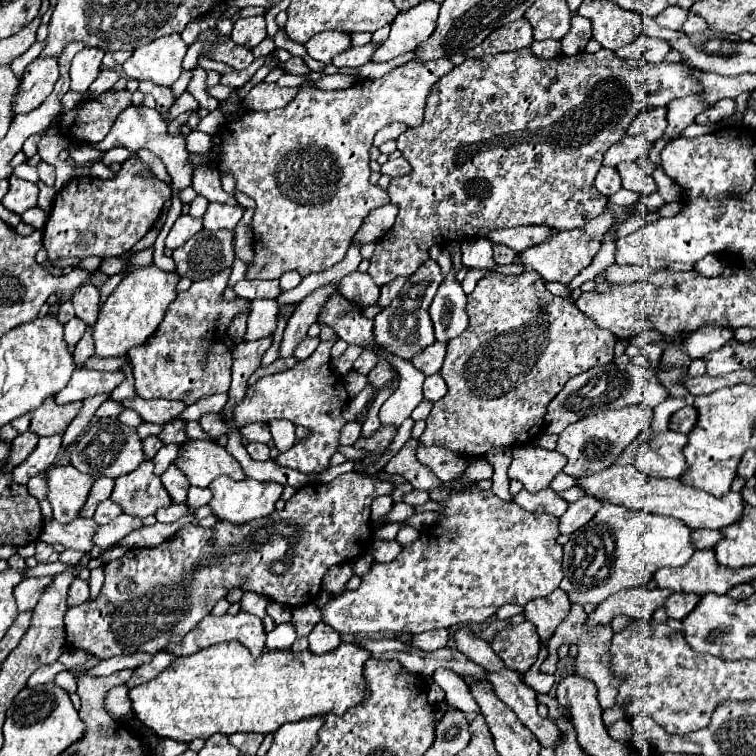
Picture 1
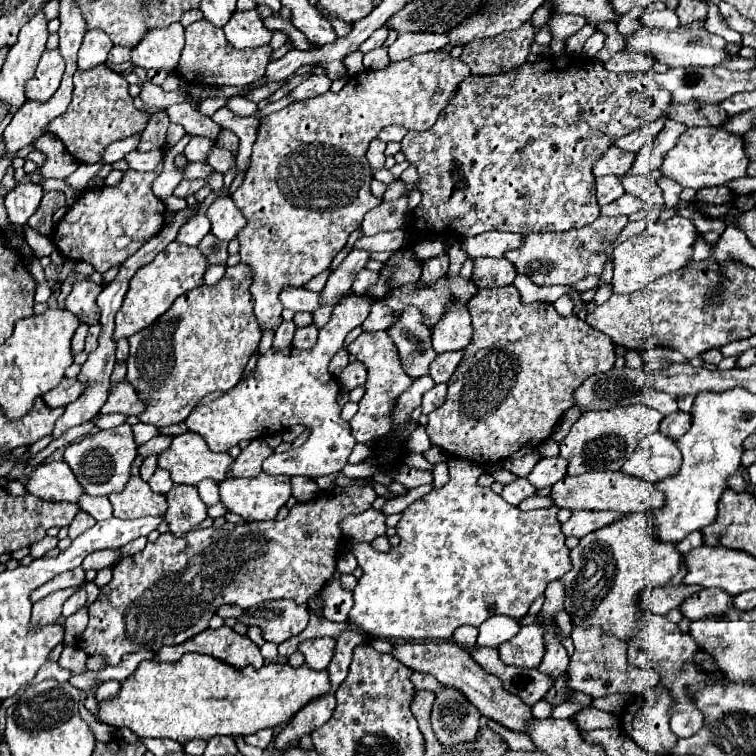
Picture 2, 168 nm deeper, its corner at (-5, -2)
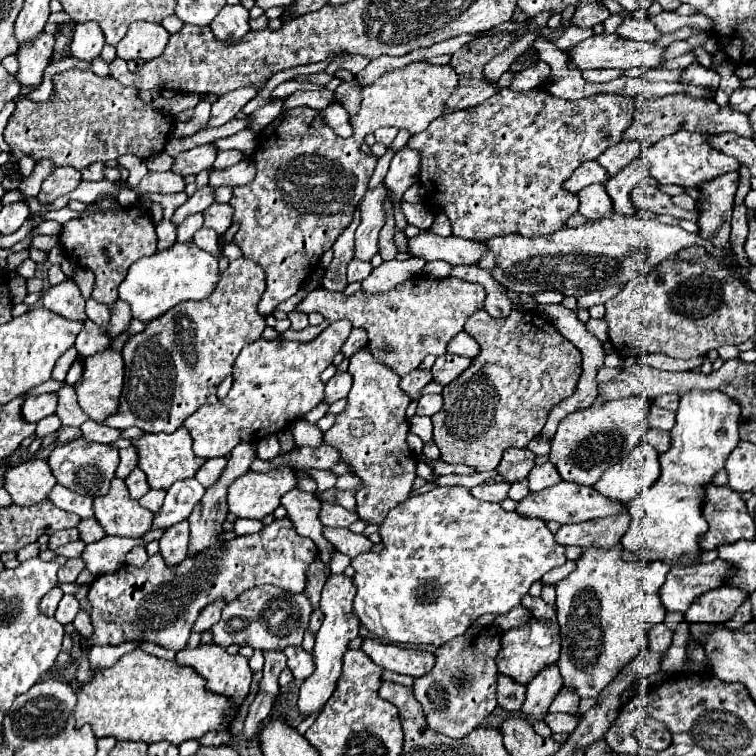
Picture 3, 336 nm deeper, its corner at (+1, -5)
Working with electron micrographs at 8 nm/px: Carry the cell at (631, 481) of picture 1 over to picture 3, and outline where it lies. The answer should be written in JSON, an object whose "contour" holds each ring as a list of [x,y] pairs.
{"contour":[[[560,481],[556,487],[546,487],[538,493],[530,493],[528,497],[524,497],[518,503],[518,513],[526,515],[526,517],[540,517],[544,521],[558,521],[558,523],[582,523],[582,521],[590,521],[590,519],[598,519],[598,517],[608,517],[608,515],[616,515],[618,511],[626,511],[628,505],[624,503],[614,503],[612,499],[606,499],[602,493],[598,493],[594,487],[586,487],[586,485],[576,485],[570,481]]]}

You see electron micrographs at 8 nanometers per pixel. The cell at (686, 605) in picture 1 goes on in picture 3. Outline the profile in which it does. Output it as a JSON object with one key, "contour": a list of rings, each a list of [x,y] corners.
{"contour":[[[716,587],[694,599],[694,603],[684,613],[686,623],[726,623],[746,597],[748,593],[736,587]]]}

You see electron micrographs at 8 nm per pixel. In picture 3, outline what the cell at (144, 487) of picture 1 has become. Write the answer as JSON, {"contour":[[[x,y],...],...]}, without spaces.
{"contour":[[[112,479],[110,491],[104,497],[94,499],[94,513],[106,535],[118,537],[142,537],[154,519],[152,511],[146,511],[136,499],[130,499],[124,479]]]}

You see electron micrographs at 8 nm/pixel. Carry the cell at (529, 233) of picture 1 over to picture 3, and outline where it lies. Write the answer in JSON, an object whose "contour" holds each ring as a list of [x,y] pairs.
{"contour":[[[424,231],[408,241],[408,249],[426,261],[442,259],[452,265],[474,265],[482,259],[486,243],[470,241],[462,237],[438,237],[432,231]]]}

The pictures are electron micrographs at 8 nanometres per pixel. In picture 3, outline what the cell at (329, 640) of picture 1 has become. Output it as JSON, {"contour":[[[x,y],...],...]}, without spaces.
{"contour":[[[286,647],[286,657],[288,657],[288,667],[294,673],[294,679],[304,681],[310,673],[314,673],[314,655],[304,651],[302,647]]]}

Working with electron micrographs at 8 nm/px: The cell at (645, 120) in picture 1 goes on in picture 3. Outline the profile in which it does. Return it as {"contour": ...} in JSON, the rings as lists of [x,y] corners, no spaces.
{"contour":[[[622,139],[620,143],[612,145],[610,149],[606,149],[600,157],[598,157],[598,163],[608,171],[608,175],[616,175],[622,167],[626,167],[638,153],[640,153],[640,143],[638,141],[628,141],[628,139]]]}

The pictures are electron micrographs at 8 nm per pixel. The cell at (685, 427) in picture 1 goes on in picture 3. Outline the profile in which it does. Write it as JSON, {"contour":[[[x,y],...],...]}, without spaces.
{"contour":[[[648,429],[646,435],[644,435],[644,441],[650,443],[660,453],[664,453],[670,447],[670,433],[668,431],[658,431],[658,429]]]}

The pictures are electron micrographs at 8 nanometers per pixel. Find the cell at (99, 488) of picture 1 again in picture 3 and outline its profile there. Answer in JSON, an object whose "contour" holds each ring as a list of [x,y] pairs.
{"contour":[[[76,527],[56,531],[56,533],[50,537],[50,549],[56,549],[58,545],[72,543],[72,541],[78,541],[78,539],[80,539],[80,535],[78,535],[78,529],[76,529]]]}

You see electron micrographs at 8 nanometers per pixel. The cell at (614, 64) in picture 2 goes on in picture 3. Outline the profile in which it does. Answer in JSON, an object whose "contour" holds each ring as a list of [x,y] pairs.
{"contour":[[[590,69],[590,71],[584,71],[582,77],[588,81],[588,83],[608,83],[616,77],[622,77],[624,71],[614,71],[614,69]]]}

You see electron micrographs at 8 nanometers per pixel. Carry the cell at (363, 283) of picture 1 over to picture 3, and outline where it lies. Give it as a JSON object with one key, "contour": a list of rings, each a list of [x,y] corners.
{"contour":[[[352,259],[348,263],[348,283],[354,283],[354,281],[364,281],[372,271],[372,265],[368,261],[358,261],[358,259]]]}

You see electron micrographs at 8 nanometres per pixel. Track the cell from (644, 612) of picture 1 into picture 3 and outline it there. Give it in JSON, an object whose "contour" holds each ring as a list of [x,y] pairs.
{"contour":[[[726,561],[702,563],[698,567],[672,567],[666,583],[660,587],[660,601],[666,611],[686,613],[690,603],[702,593],[724,585],[726,577],[730,577],[734,567]]]}

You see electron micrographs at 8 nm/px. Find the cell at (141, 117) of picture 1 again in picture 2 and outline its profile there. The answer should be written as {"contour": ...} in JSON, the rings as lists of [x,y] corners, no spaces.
{"contour":[[[188,164],[180,172],[184,174],[184,178],[202,178],[202,180],[208,180],[210,174],[214,172],[214,168],[208,166],[208,164]]]}

